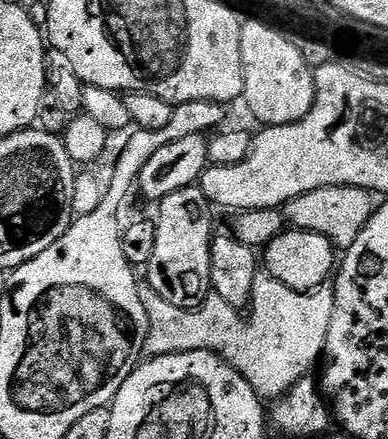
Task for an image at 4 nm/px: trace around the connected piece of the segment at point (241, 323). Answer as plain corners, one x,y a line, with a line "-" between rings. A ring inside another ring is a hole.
261,274
254,281
254,293
248,319
243,319
241,312
234,305
226,305
222,297
215,293
209,295
208,300
201,307
194,309
182,309
178,305
170,305
170,301
162,301
158,293
147,285
141,286
140,296
142,305
146,309
146,321
148,322
148,336
144,346
144,354
149,359
162,357
170,353
186,353
187,351
215,351
217,355
223,355
224,360
235,371
242,373
246,381
265,400
275,401
293,387
300,379
309,374
312,366
321,362
324,346
326,345
326,333
330,333
330,317
334,317
335,286
325,285
316,291
295,291
282,281
272,278
271,275

